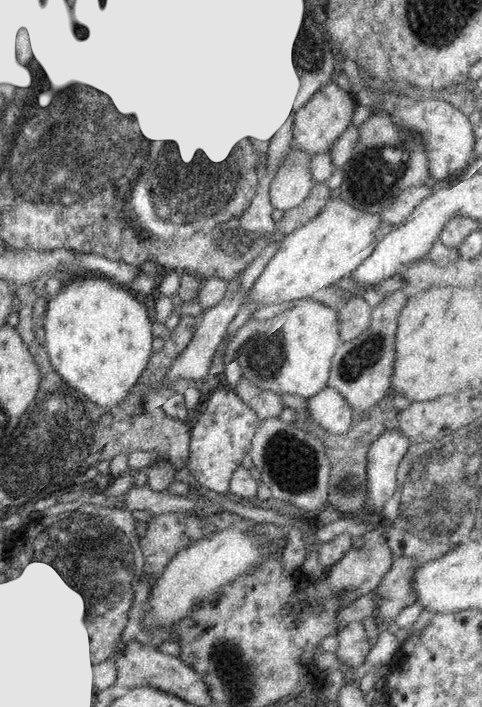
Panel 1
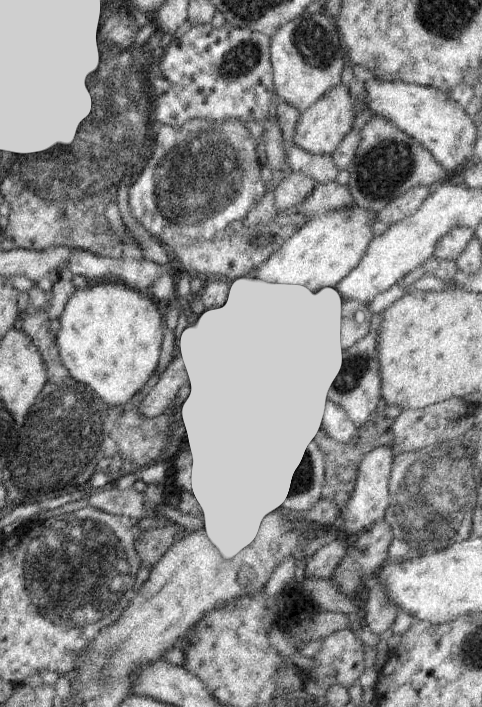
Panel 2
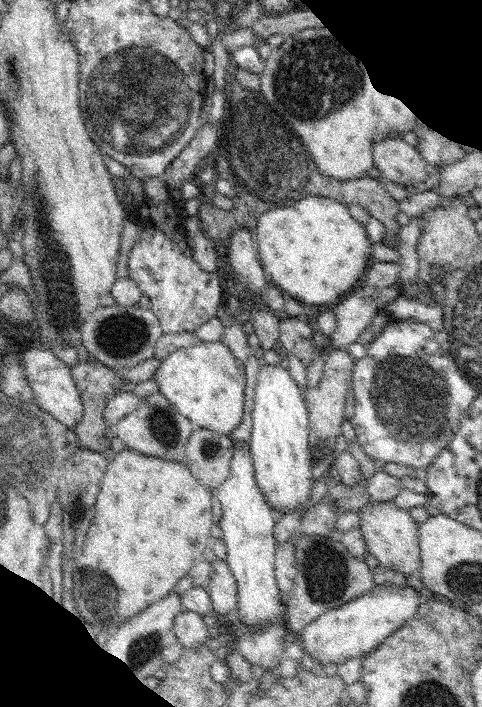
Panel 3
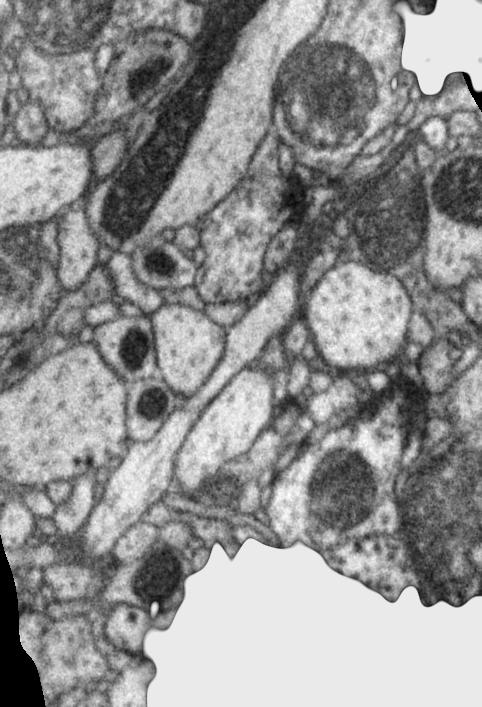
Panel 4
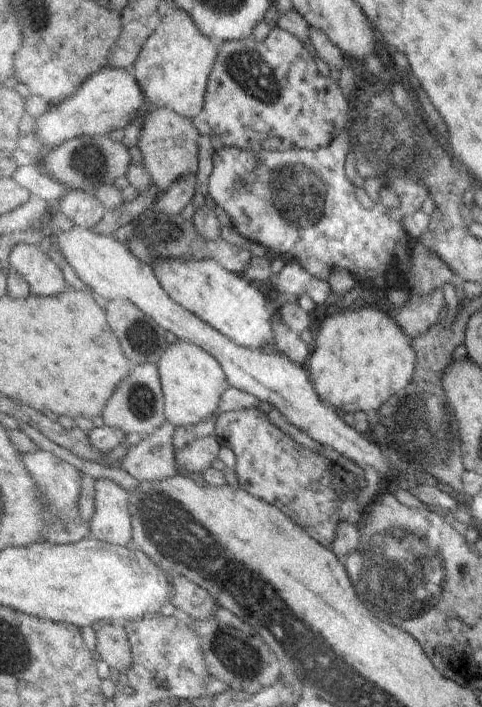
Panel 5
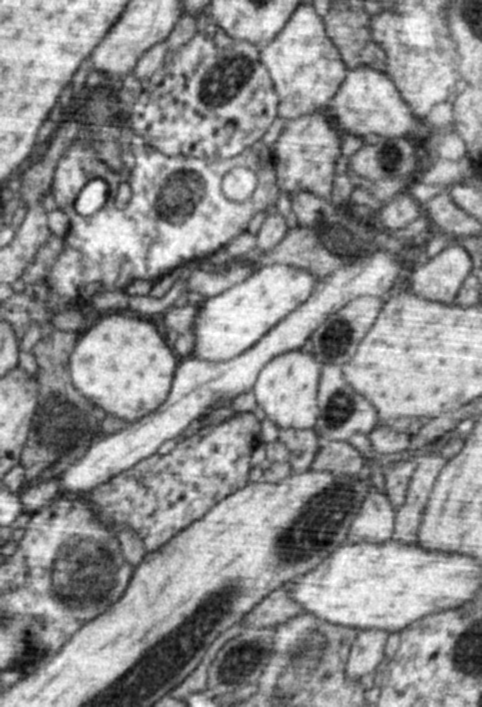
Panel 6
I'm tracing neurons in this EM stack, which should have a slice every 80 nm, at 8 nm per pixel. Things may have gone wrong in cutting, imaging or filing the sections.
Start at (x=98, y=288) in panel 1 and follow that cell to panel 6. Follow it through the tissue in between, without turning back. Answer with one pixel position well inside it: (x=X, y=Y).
(x=122, y=365)

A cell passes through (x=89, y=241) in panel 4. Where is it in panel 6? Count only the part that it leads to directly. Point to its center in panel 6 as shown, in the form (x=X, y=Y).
(x=374, y=524)

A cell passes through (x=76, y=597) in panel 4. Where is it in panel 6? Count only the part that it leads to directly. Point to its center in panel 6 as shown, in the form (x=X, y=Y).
(x=477, y=202)

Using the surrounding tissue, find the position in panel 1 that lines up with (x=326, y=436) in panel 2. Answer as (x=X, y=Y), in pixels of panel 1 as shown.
(x=333, y=431)

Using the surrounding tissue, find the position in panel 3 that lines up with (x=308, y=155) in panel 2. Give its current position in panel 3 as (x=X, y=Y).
(x=377, y=513)

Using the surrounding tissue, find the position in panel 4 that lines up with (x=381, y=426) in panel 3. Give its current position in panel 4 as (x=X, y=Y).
(x=299, y=500)

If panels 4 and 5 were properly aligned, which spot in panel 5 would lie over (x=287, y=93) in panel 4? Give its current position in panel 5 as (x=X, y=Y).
(x=364, y=587)

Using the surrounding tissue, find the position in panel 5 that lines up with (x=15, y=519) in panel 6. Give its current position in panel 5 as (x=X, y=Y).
(x=466, y=519)

